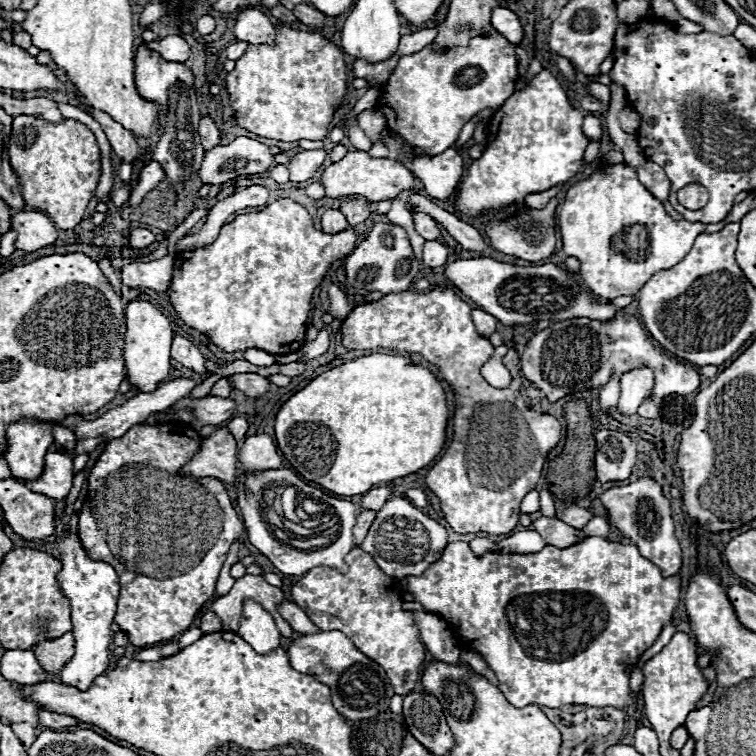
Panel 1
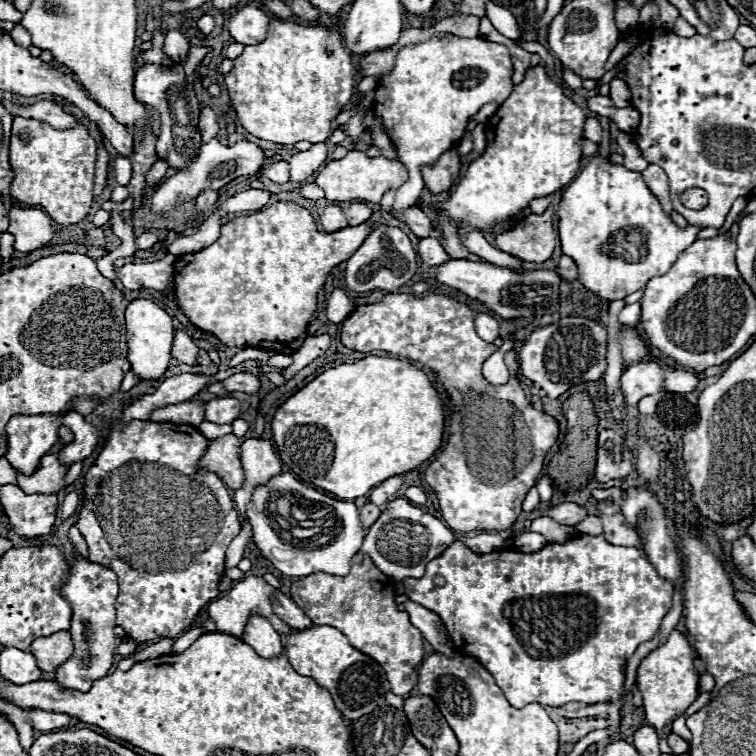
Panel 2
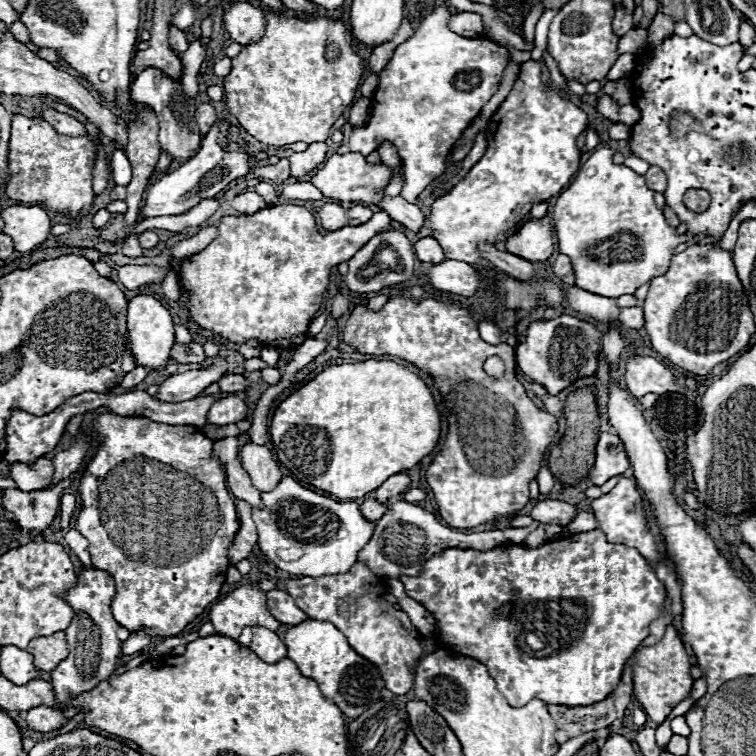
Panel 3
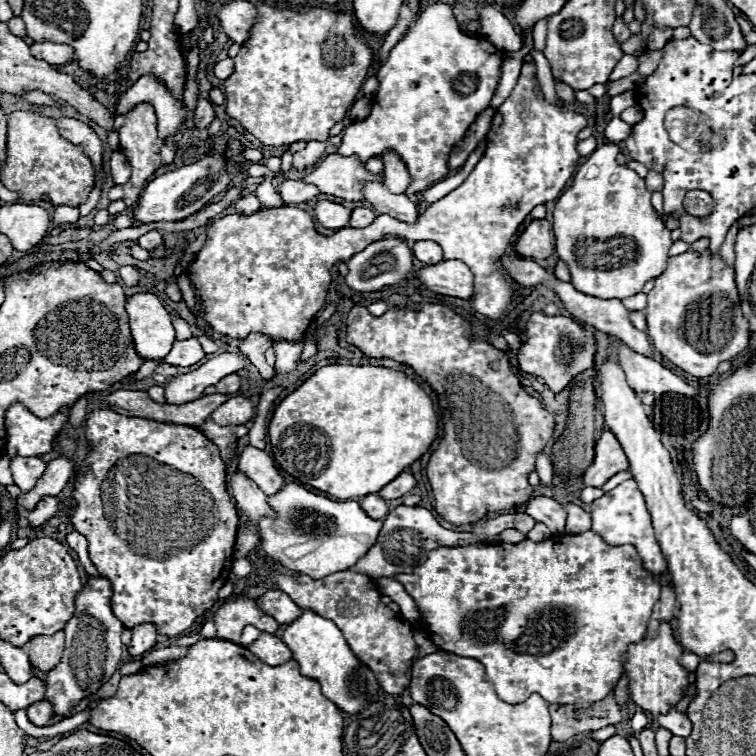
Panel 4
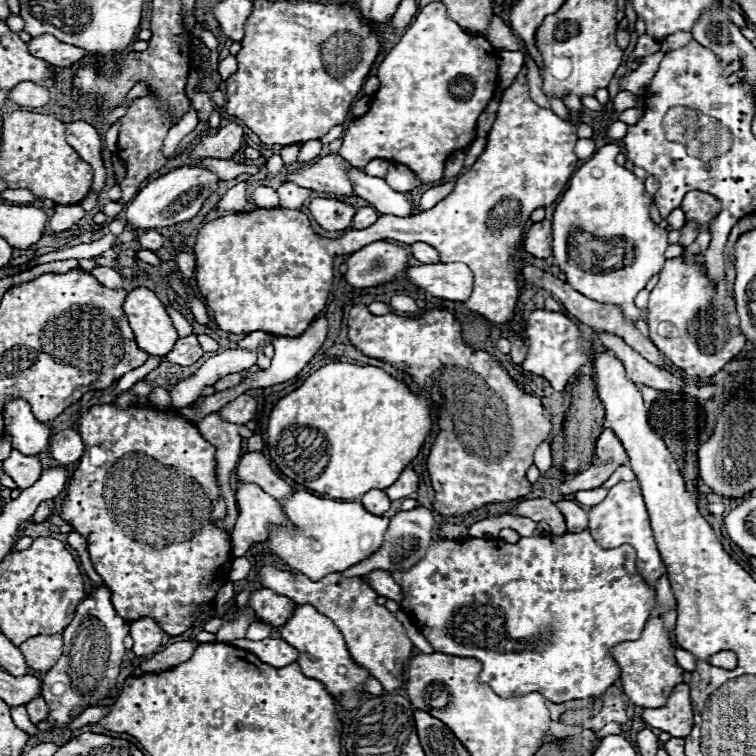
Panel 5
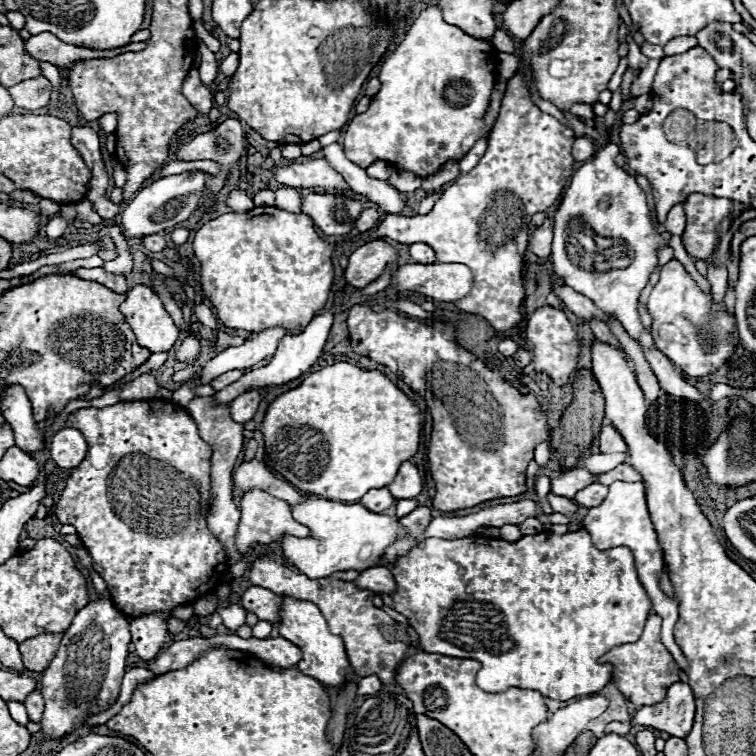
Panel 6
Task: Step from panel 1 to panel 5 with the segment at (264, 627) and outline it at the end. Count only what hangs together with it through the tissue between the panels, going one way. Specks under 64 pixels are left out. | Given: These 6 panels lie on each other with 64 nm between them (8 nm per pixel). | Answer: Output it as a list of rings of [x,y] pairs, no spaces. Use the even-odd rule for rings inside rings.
[[[238,638],[238,640],[230,640],[228,644],[256,654],[262,662],[266,662],[274,668],[282,668],[282,666],[288,666],[298,660],[298,650],[292,648],[290,644],[286,644],[282,638],[264,638],[264,640]]]

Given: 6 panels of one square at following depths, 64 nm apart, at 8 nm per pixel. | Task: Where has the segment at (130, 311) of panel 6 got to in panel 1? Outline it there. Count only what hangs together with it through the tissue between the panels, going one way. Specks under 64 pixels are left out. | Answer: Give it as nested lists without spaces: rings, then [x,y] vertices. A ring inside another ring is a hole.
[[[130,302],[124,310],[126,314],[126,336],[124,336],[124,360],[126,376],[132,386],[140,392],[154,392],[158,382],[164,380],[170,372],[170,344],[174,338],[170,320],[150,302]]]

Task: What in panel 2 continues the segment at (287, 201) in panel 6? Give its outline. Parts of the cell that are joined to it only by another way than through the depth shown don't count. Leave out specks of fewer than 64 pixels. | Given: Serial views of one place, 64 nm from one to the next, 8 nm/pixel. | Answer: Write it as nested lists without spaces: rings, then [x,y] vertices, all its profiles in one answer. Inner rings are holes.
[[[306,184],[306,186],[300,186],[300,188],[296,188],[294,192],[298,192],[302,198],[308,198],[308,200],[320,200],[320,198],[324,198],[322,188],[318,188],[316,184]]]

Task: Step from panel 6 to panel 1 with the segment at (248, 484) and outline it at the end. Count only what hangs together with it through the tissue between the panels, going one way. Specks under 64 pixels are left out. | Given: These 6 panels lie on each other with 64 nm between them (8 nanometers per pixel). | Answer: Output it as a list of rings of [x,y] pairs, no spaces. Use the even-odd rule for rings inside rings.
[[[268,434],[248,436],[240,448],[238,462],[242,472],[264,472],[284,466],[284,458],[278,454],[276,442]]]

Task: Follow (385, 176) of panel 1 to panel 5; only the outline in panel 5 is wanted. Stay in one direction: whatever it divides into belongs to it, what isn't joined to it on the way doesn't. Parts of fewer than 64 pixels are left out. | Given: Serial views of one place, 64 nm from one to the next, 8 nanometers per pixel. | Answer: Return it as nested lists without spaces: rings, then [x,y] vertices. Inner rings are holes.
[[[324,156],[316,160],[312,166],[298,168],[296,172],[286,172],[284,182],[294,182],[296,186],[318,190],[318,192],[354,196],[346,168],[348,168],[348,162],[344,158]]]

